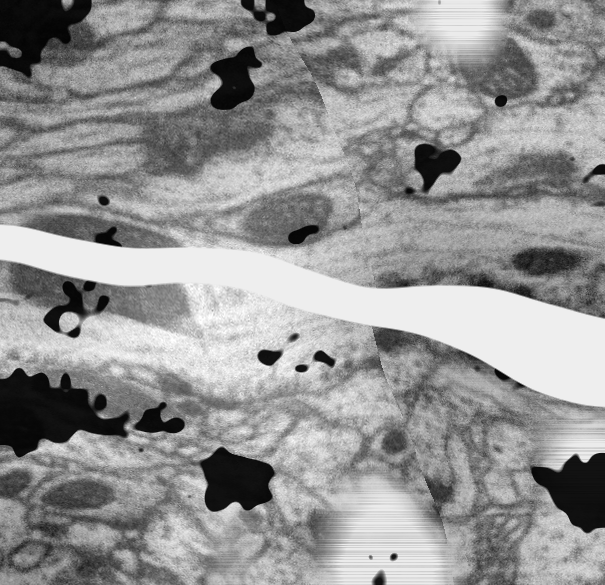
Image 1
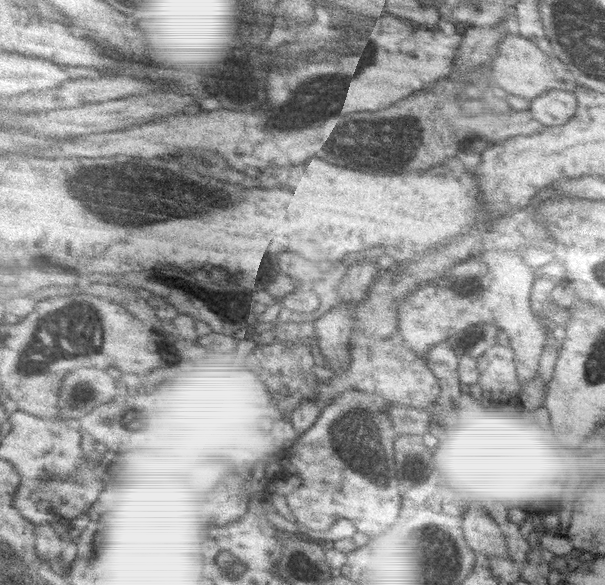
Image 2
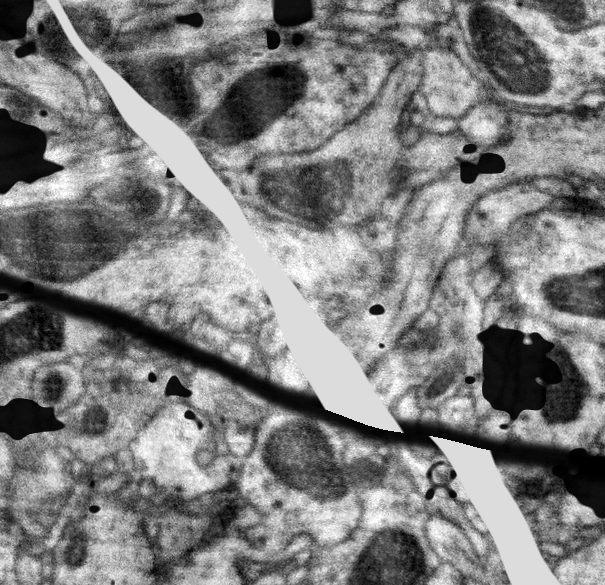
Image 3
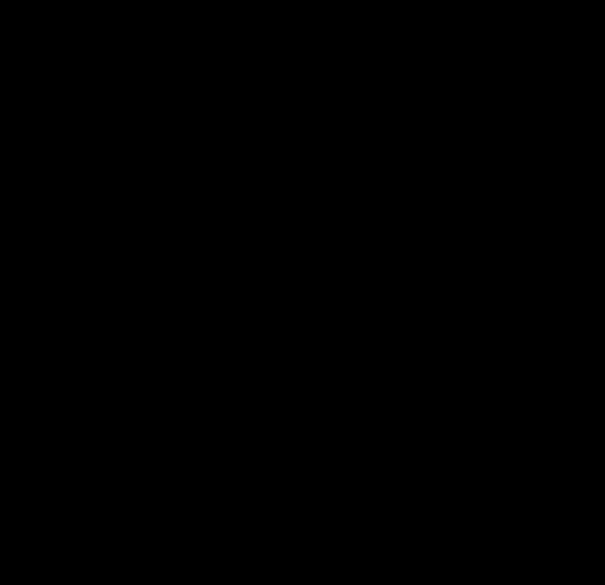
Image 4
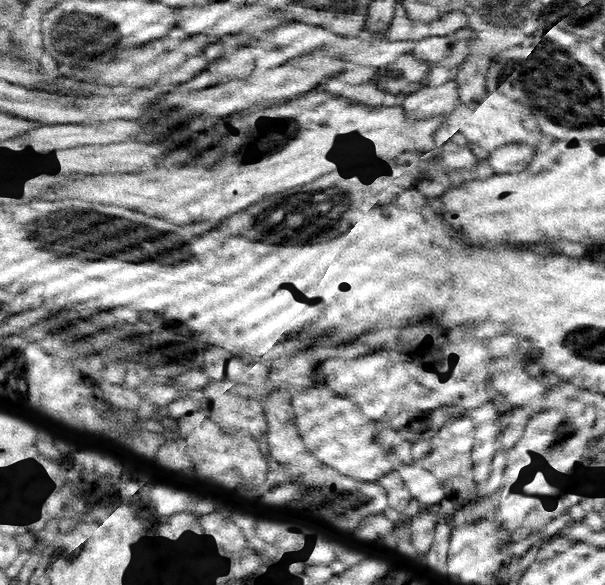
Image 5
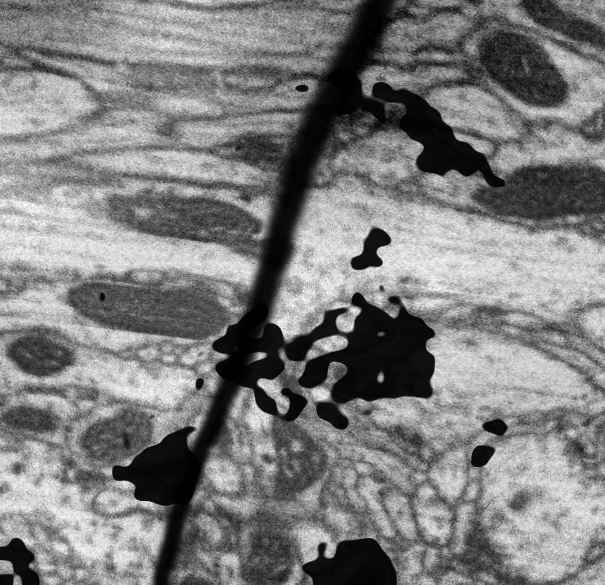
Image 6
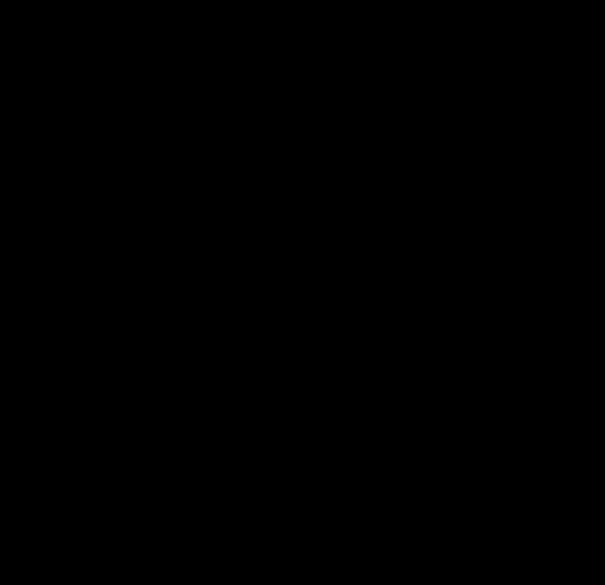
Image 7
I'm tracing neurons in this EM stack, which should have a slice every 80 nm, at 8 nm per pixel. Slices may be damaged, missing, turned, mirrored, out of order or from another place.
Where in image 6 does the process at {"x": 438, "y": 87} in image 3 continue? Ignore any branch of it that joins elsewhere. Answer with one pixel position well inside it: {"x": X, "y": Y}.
{"x": 474, "y": 109}

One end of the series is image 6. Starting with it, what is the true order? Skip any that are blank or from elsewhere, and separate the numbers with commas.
6, 1, 5, 2, 3

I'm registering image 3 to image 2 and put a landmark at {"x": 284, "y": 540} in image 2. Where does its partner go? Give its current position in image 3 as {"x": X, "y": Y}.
{"x": 236, "y": 576}

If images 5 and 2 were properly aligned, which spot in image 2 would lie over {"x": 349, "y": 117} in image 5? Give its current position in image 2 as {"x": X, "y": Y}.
{"x": 417, "y": 45}

